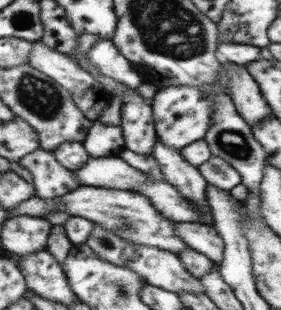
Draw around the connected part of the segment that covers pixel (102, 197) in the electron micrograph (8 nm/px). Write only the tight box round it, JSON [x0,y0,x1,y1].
[57,185,188,254]

